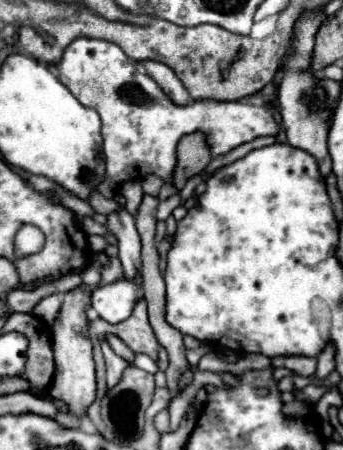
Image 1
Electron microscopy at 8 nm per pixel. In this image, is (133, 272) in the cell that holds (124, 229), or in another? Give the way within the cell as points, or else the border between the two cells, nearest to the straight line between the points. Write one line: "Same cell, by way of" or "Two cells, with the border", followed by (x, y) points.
Same cell, by way of (125, 251)

